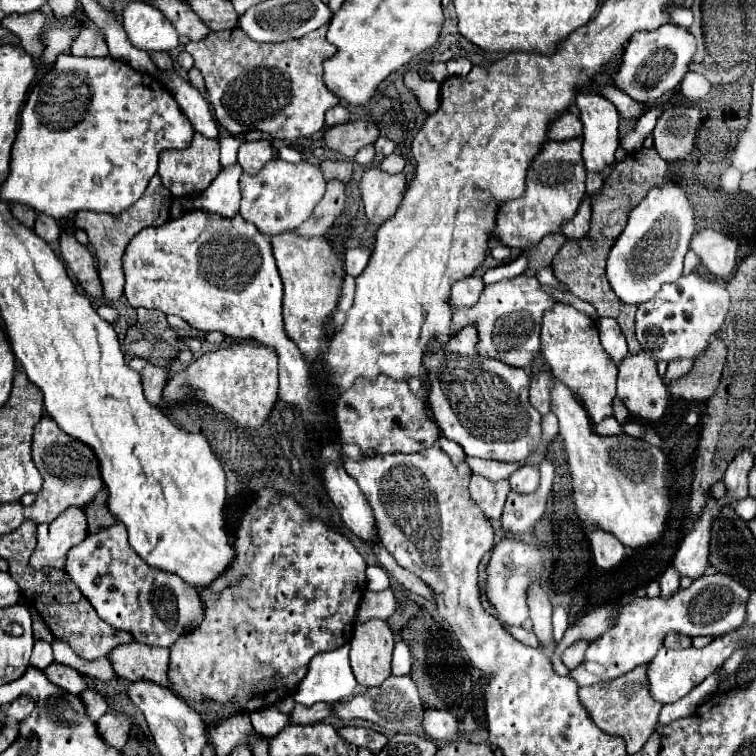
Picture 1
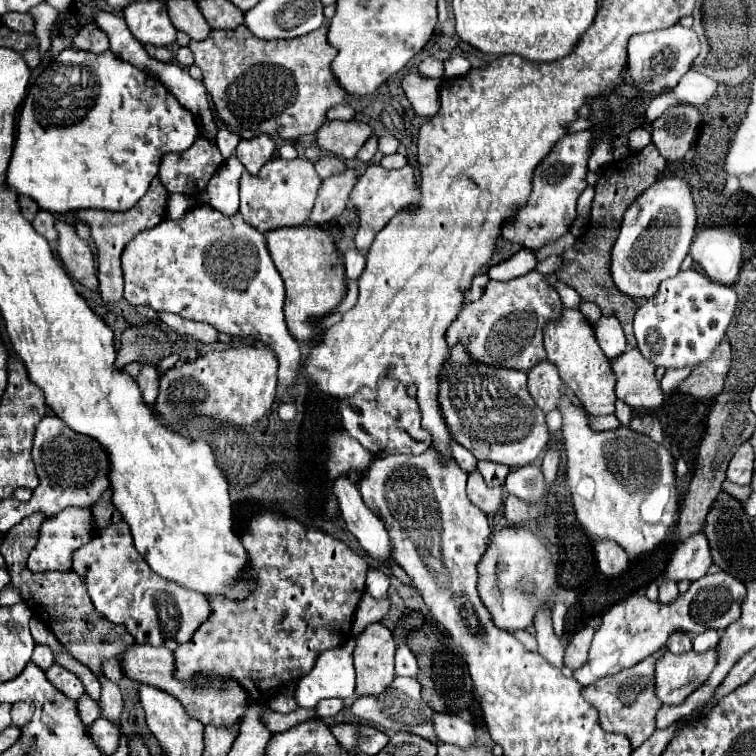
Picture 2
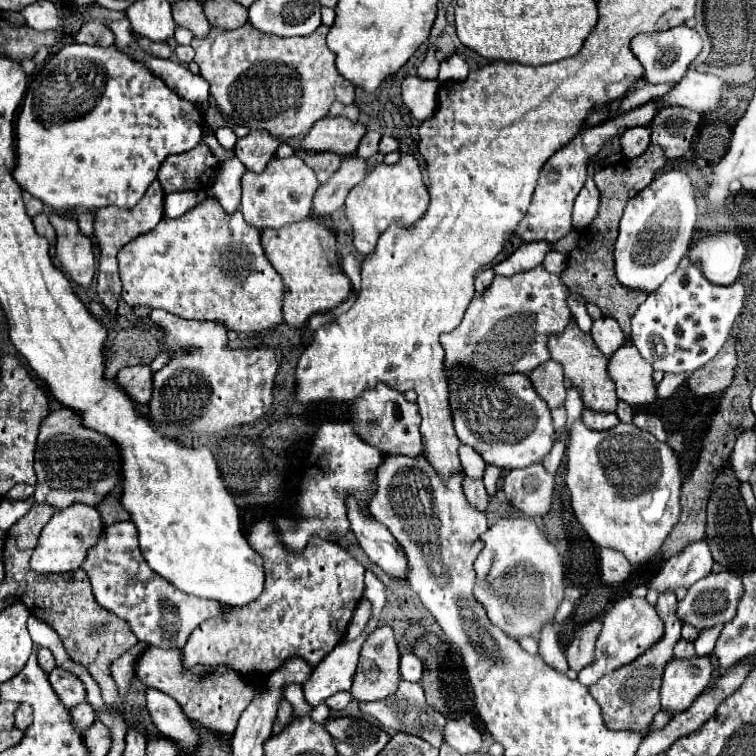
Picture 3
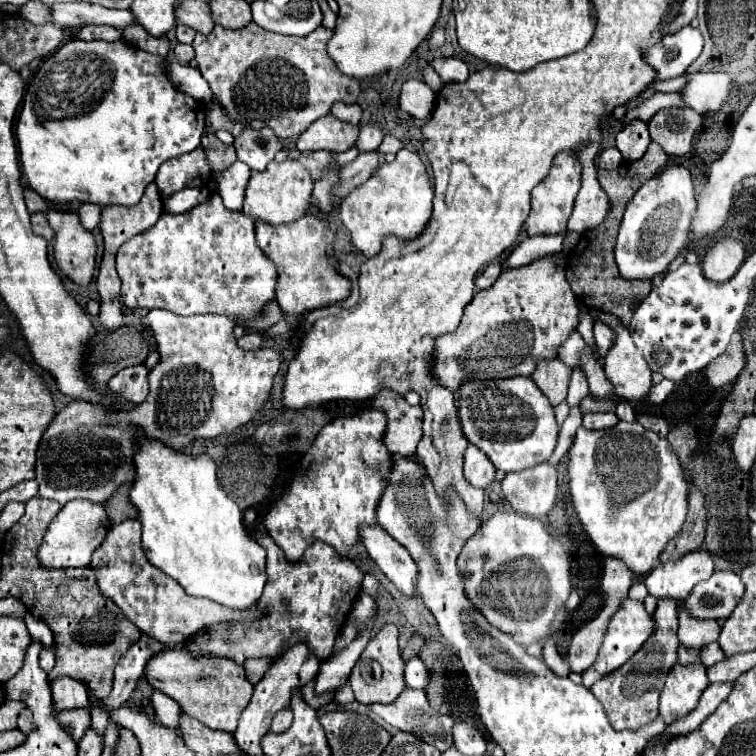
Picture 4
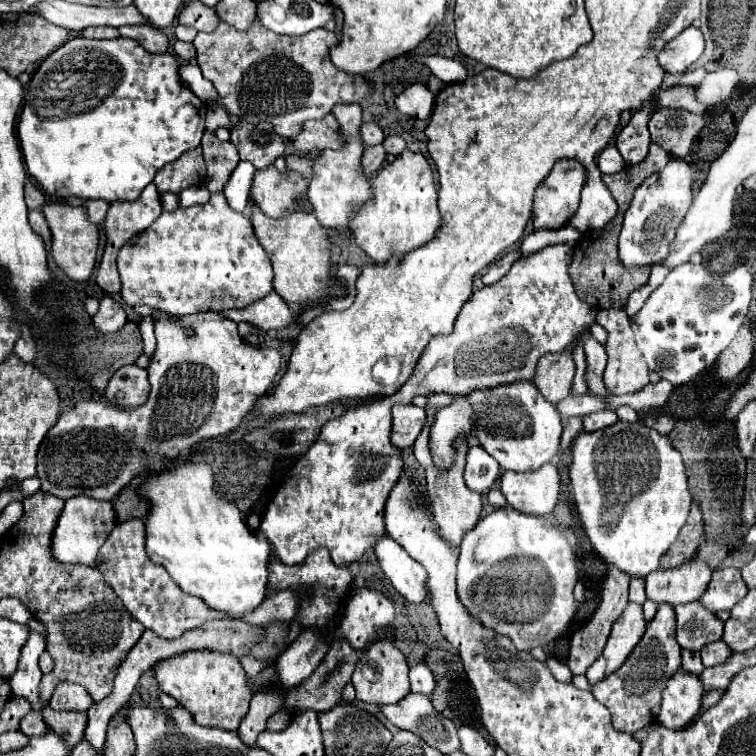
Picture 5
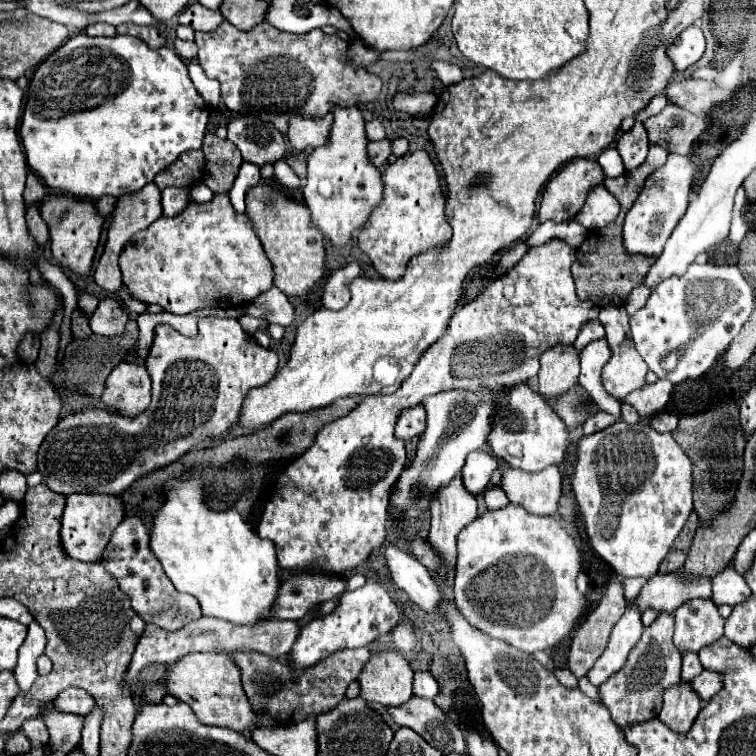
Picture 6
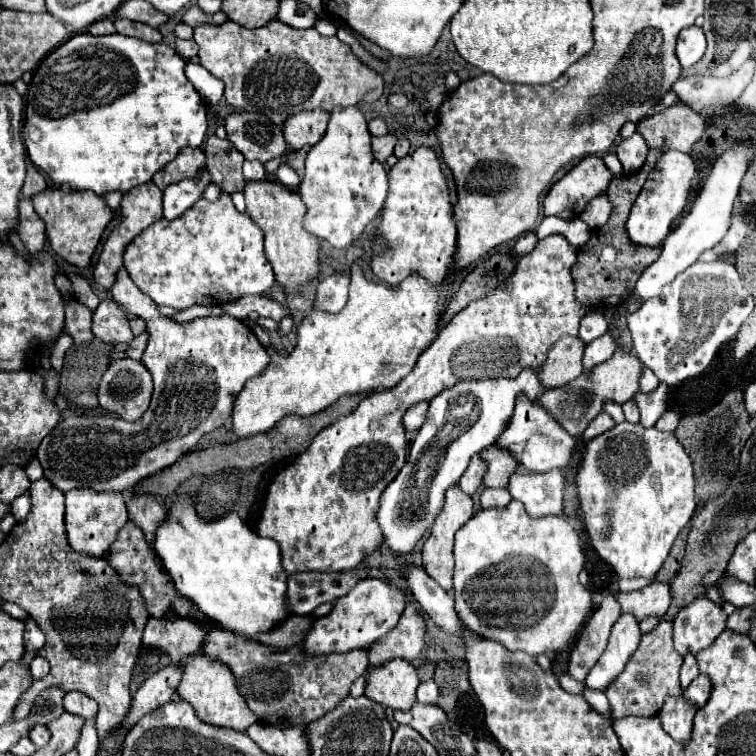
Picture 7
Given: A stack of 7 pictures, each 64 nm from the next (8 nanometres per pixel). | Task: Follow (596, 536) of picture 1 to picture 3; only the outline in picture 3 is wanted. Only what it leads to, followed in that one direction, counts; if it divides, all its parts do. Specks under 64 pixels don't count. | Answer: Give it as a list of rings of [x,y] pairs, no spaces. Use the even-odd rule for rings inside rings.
[[[602,550],[600,552],[600,568],[602,568],[602,580],[608,586],[622,584],[624,580],[630,578],[630,572],[632,572],[624,554],[620,554],[616,550]]]

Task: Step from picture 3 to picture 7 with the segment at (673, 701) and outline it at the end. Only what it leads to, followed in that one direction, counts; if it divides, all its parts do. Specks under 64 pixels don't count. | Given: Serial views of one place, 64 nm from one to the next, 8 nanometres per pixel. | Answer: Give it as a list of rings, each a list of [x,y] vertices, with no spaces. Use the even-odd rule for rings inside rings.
[[[668,698],[668,702],[658,712],[662,720],[662,728],[676,740],[688,742],[692,738],[692,718],[696,714],[696,706],[684,702],[684,698]]]

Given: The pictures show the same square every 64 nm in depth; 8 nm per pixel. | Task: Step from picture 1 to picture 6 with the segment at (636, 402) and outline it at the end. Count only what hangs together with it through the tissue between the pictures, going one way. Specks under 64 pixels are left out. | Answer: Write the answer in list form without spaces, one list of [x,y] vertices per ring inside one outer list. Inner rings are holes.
[[[604,306],[600,310],[598,320],[604,324],[606,340],[608,340],[610,348],[612,348],[612,358],[602,368],[602,384],[604,384],[604,390],[610,396],[614,396],[616,400],[624,400],[630,392],[634,392],[634,390],[638,390],[638,388],[642,388],[646,384],[644,376],[648,372],[648,366],[646,366],[646,362],[640,358],[640,354],[634,348],[630,326],[628,326],[628,314],[626,314],[624,306]]]

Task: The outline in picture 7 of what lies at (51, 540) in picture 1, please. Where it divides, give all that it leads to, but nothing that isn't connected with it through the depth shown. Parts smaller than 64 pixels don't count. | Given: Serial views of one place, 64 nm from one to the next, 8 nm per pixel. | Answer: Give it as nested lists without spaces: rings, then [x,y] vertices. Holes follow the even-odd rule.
[[[74,488],[64,492],[64,496],[66,496],[66,532],[70,546],[84,554],[102,556],[108,550],[108,546],[112,546],[118,532],[128,524],[124,494],[110,490],[96,492],[90,488]]]

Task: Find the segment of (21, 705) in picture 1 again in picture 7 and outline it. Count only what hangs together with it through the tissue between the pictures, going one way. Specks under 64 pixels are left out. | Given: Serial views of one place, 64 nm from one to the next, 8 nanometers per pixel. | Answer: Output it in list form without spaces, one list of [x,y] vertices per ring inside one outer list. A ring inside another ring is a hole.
[[[34,726],[32,730],[30,730],[30,740],[40,748],[42,744],[48,744],[48,740],[50,740],[50,734],[48,734],[48,730],[46,730],[46,726]]]

